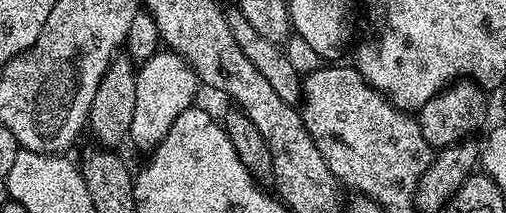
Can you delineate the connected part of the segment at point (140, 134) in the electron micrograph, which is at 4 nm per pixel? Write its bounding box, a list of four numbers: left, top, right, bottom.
[129,52,198,152]

